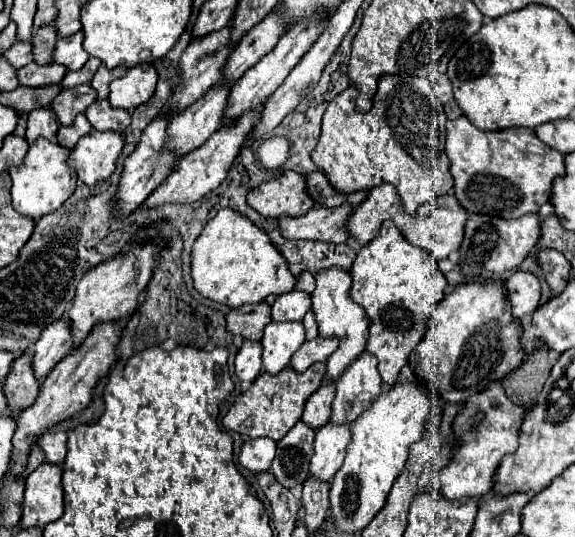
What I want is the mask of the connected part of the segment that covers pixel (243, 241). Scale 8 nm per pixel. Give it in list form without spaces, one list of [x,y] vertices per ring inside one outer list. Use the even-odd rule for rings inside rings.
[[[220,210],[202,230],[192,246],[192,278],[196,290],[232,308],[262,302],[270,294],[284,294],[294,288],[294,274],[286,258],[272,244],[268,234],[234,210]]]

